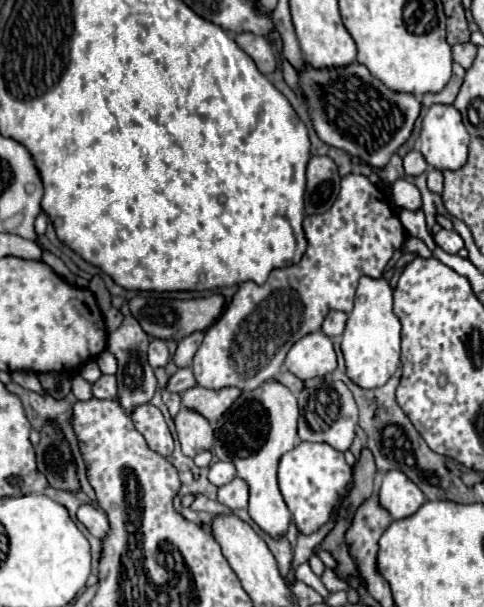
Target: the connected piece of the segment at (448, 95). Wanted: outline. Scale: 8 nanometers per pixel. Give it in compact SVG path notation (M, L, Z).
M455 62L453 64L453 76L449 80L449 84L439 92L439 94L425 94L423 96L423 106L433 106L433 104L453 104L455 102L455 96L463 84L463 78L465 78L465 70Z

